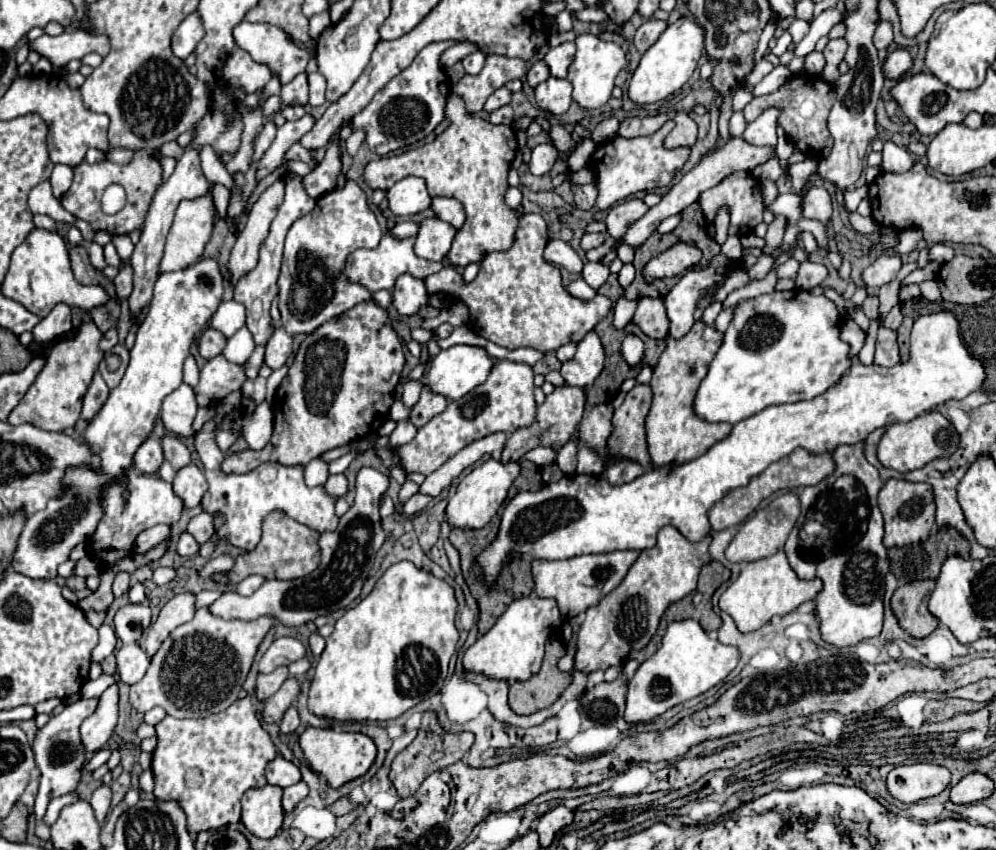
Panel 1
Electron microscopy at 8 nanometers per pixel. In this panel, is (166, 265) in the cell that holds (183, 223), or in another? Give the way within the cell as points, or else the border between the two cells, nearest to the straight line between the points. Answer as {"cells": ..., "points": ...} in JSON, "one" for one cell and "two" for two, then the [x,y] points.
{"cells":"one","points":[[185,246]]}

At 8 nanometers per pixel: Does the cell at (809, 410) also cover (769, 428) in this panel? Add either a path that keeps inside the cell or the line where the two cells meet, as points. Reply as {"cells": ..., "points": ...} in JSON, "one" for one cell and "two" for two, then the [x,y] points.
{"cells":"one","points":[[790,421]]}

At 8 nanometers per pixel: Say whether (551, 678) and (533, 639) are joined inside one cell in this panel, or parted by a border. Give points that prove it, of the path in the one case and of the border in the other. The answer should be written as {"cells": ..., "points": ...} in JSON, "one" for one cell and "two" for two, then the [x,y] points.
{"cells":"two","points":[[509,684],[516,681],[527,681],[538,673],[544,660],[546,641],[551,636],[558,634]]}

